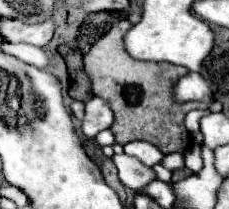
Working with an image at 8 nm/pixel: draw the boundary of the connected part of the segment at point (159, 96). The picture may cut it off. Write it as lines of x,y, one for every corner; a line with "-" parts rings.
127,19
117,21
97,43
93,43
89,53
85,53
83,71
91,81
91,89
113,109
115,121
111,125
111,131
119,145
127,145
137,139
159,147
165,155
183,153
191,145
191,137
183,125
183,117
191,109
207,109
207,105
175,105
175,101
171,101
171,85
177,81
179,75
187,73
187,69
171,63
135,61
123,49
123,33
127,33
127,29
131,29
131,23

